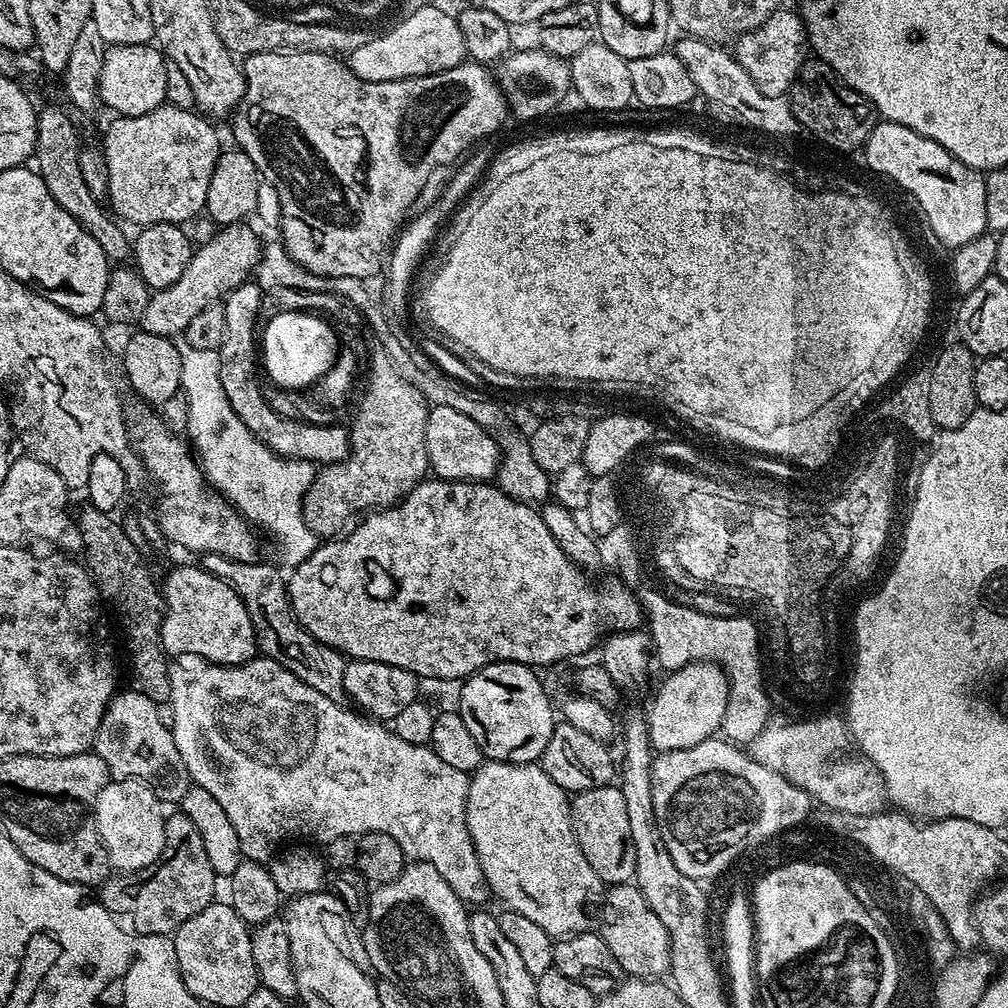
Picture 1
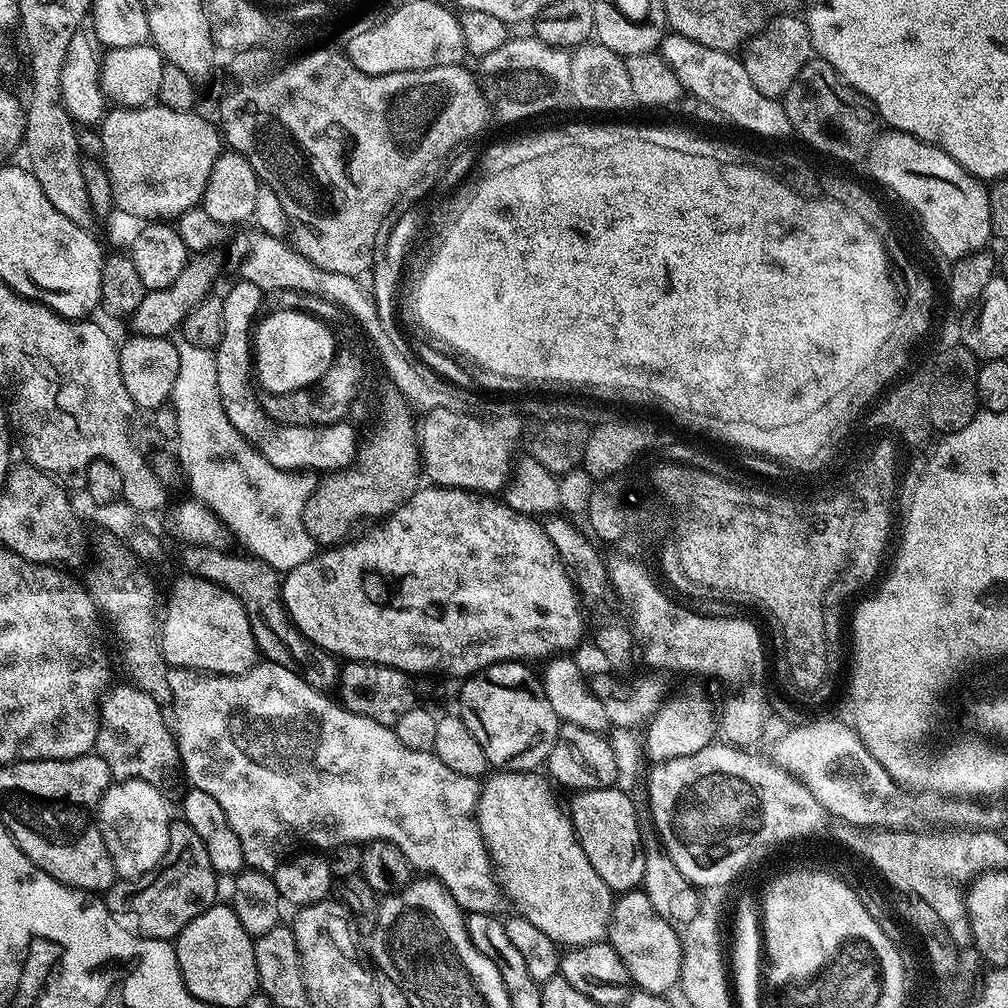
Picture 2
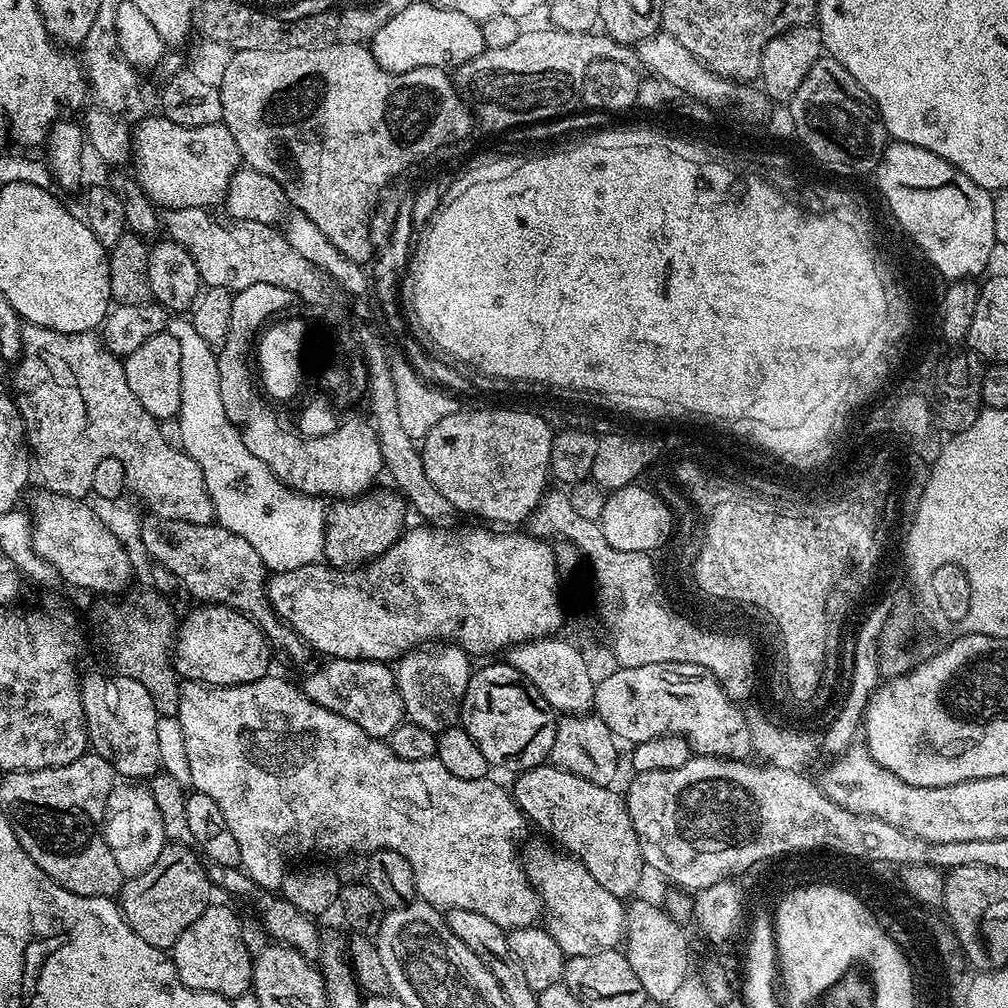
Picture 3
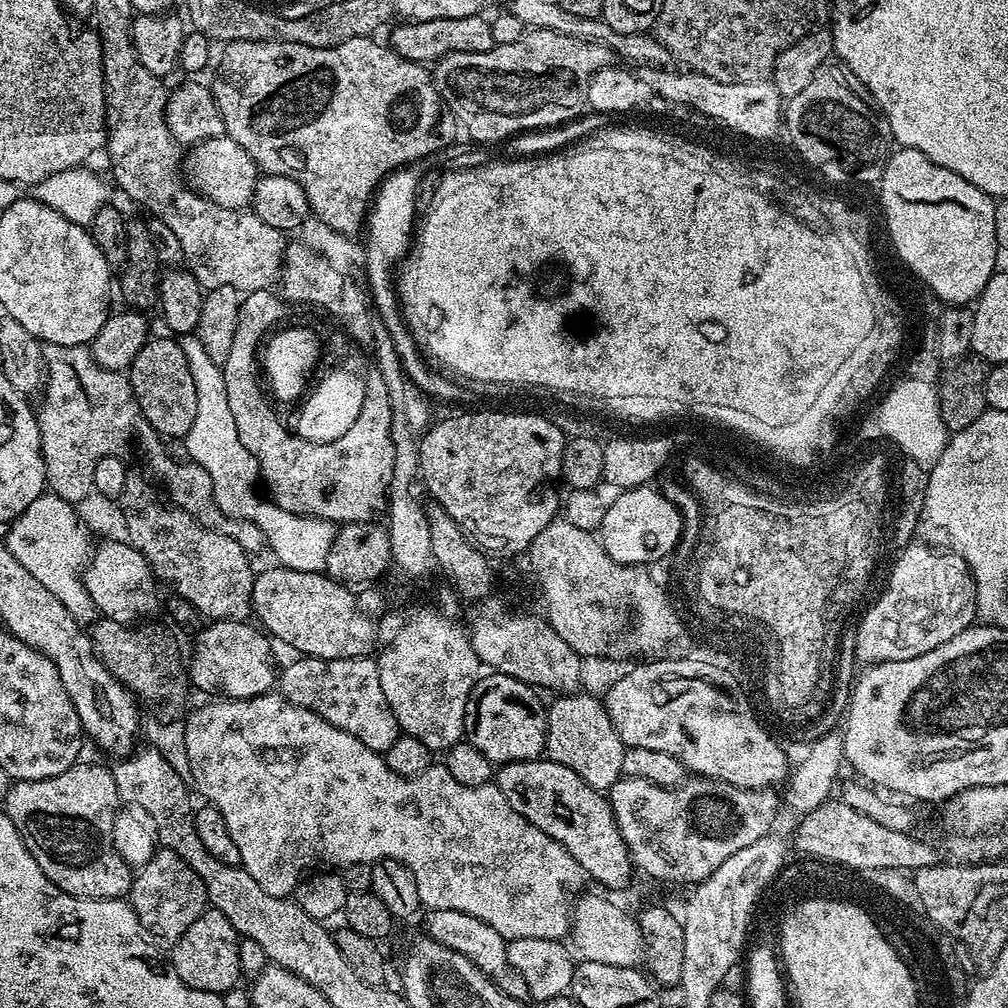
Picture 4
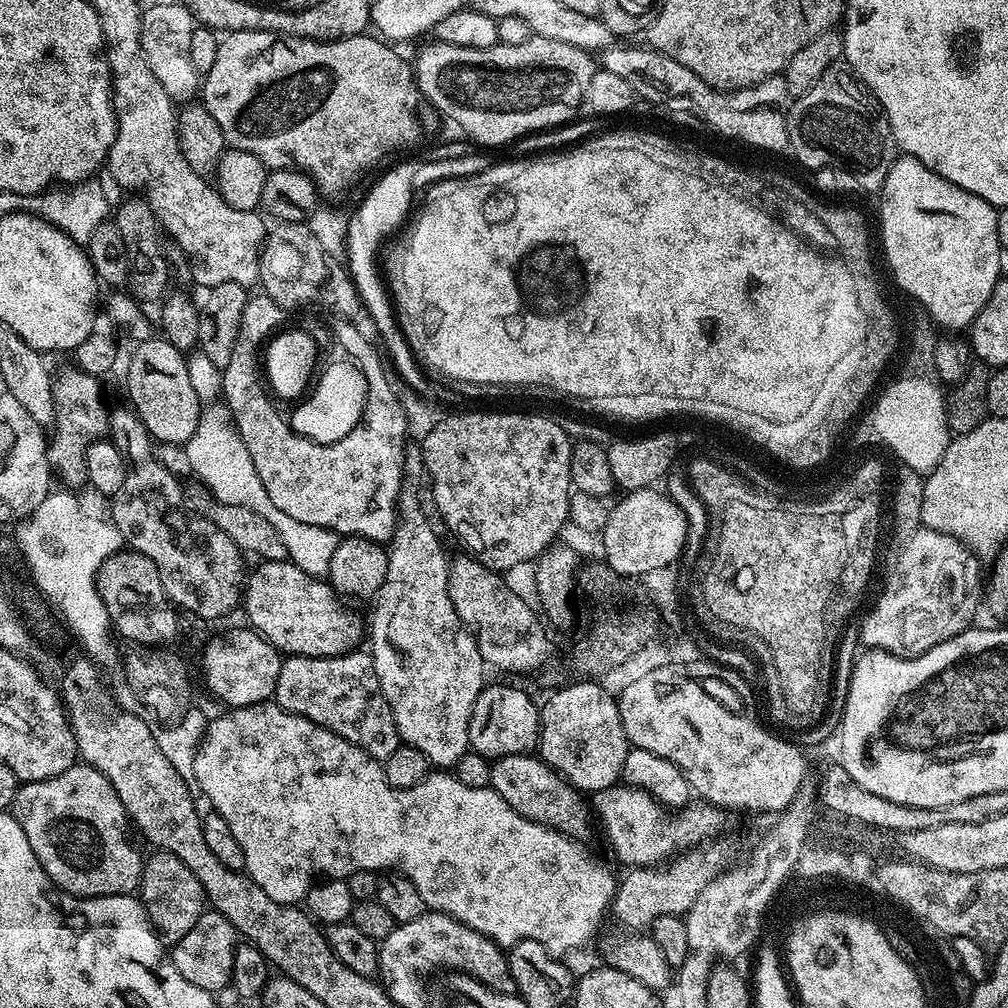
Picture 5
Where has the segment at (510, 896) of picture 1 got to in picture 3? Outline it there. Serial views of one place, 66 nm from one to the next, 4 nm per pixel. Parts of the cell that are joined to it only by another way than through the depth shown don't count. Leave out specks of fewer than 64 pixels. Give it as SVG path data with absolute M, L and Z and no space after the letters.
M532 848L522 856L524 871L528 873L528 881L540 896L546 920L548 916L546 927L554 942L562 946L565 957L594 954L604 948L619 949L626 940L625 901L598 886L590 870L586 870L580 860L556 852L548 848Z

